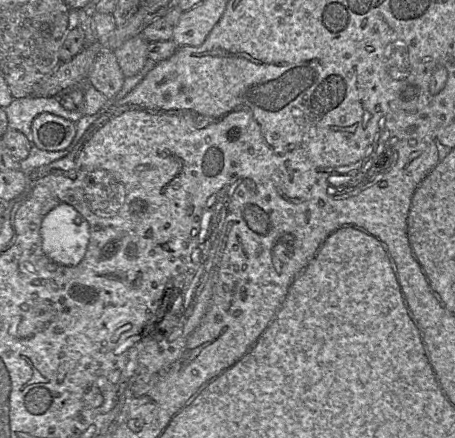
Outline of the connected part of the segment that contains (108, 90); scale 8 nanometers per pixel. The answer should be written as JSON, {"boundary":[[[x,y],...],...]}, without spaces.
{"boundary":[[[102,51],[92,65],[87,83],[107,99],[113,99],[120,91],[124,78],[113,51]]]}

